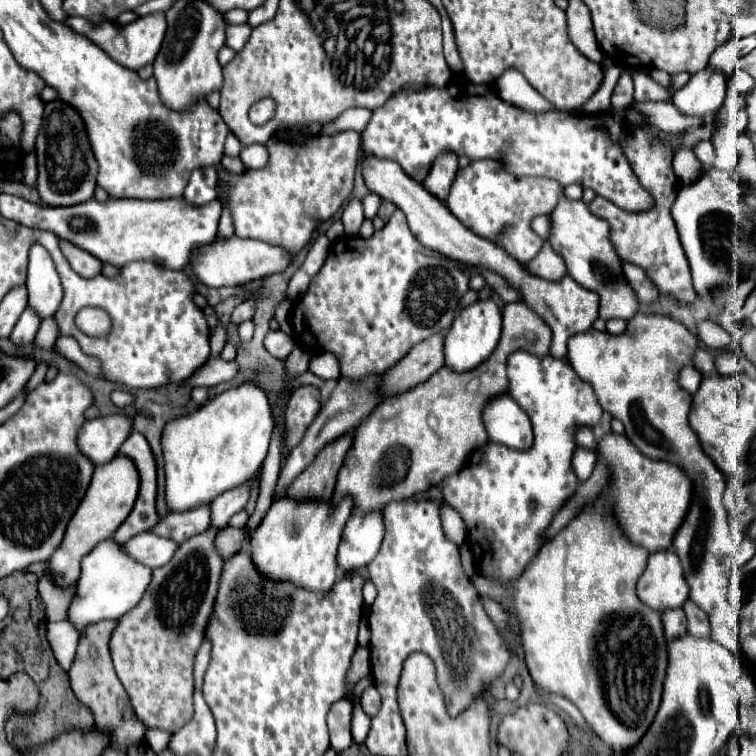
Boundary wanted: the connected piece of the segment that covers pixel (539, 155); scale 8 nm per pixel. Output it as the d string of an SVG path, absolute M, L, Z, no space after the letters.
M450 83L446 87L430 87L424 85L420 89L402 89L394 93L382 107L376 107L372 111L372 117L364 131L360 133L362 155L374 155L378 159L392 159L402 165L404 173L412 177L414 181L422 183L426 175L430 173L432 163L436 157L444 153L454 153L456 157L468 157L470 161L476 159L502 159L512 173L516 175L542 175L556 179L558 183L566 185L580 185L590 187L598 195L610 199L618 207L626 211L644 211L652 207L650 195L640 187L626 155L622 155L622 137L628 133L626 121L618 119L612 113L600 113L600 115L588 115L588 113L566 113L566 111L544 111L534 113L526 111L522 107L516 107L508 101L504 101L492 87L486 83L464 83L460 89L458 85Z

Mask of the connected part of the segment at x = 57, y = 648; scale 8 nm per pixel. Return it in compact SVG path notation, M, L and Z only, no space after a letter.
M58 621L58 623L48 623L48 641L54 651L56 661L64 671L70 669L74 655L76 655L76 645L78 645L78 631L70 627L68 621Z

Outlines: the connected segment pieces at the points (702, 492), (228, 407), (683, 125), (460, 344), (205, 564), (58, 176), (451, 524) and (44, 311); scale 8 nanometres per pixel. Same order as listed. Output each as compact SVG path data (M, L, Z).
M638 313L628 321L628 327L622 335L600 333L596 329L584 331L574 335L568 341L568 349L572 349L572 369L578 377L594 387L598 403L604 411L624 423L628 439L650 459L666 461L680 467L688 479L692 481L692 503L686 513L684 523L676 531L672 539L672 547L680 557L686 581L690 585L690 599L700 605L712 623L712 639L722 643L728 649L738 649L740 641L740 617L736 609L726 601L728 593L728 577L734 569L734 539L730 533L730 515L724 507L724 491L726 491L726 477L714 467L710 457L702 451L696 433L688 425L688 411L692 407L692 395L678 385L678 375L682 367L692 365L694 351L698 349L698 337L690 333L680 321L668 315L656 313Z
M250 381L216 395L190 415L168 421L166 431L162 431L168 509L190 511L212 503L230 487L252 481L266 459L272 429L268 395Z
M646 101L634 102L631 107L637 111L642 111L646 115L646 121L662 131L674 131L674 133L684 133L688 129L694 129L706 121L710 121L710 117L704 119L694 119L694 117L686 117L682 115L670 101Z
M492 299L472 303L470 307L466 307L464 311L458 313L458 317L454 319L454 323L444 339L444 355L446 355L444 365L450 367L454 373L472 371L474 367L478 367L492 355L492 351L500 339L500 331L502 331L502 315L500 315L496 303Z
M206 529L204 533L194 535L194 539L188 539L178 547L170 563L154 569L150 587L146 589L146 595L142 595L142 599L138 601L138 607L122 615L116 629L112 631L110 653L114 669L130 697L136 717L146 727L158 727L176 733L194 717L194 657L204 639L206 619L210 619L210 611L214 609L214 595L218 593L218 579L222 575L224 563L212 545L216 533L216 529Z
M60 99L46 103L42 127L36 139L36 159L38 159L38 181L36 189L46 205L78 205L94 197L98 163L90 147L86 125L74 107L62 103Z
M446 503L442 504L440 515L442 515L444 533L446 533L446 535L448 535L452 541L456 541L456 543L460 545L460 543L466 539L466 535L468 535L466 521L462 519L462 515L458 515L458 511L455 511Z
M32 245L30 265L28 265L28 307L34 307L42 319L48 319L56 313L62 301L60 277L54 269L54 263L48 251L42 245Z

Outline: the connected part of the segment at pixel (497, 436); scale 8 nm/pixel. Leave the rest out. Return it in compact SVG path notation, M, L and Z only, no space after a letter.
M508 393L496 395L486 401L482 421L488 433L488 441L518 451L526 451L532 447L530 419Z

